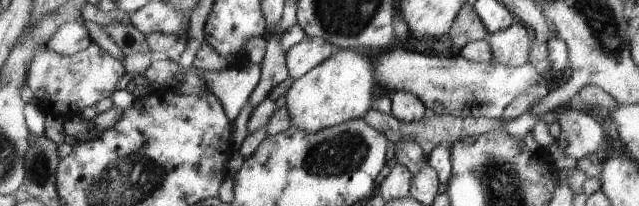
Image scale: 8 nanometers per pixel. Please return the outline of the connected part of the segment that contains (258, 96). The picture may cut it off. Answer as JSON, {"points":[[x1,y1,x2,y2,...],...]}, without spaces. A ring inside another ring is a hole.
{"points":[[271,33,271,36,267,38,265,61,261,63,261,82,249,99,252,107,258,107,284,77,290,76,287,66,287,49,282,45,282,34]]}

